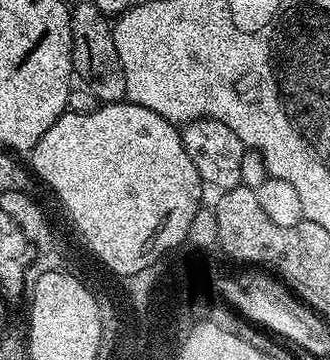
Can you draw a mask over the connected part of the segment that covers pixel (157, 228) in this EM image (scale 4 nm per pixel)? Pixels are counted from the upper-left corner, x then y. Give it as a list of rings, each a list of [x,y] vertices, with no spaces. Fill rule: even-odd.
[[[128,99],[102,104],[90,113],[70,113],[66,111],[49,128],[47,135],[43,135],[43,139],[39,139],[39,143],[35,143],[35,147],[31,150],[31,157],[33,157],[34,169],[32,169],[32,172],[38,178],[47,178],[53,185],[56,185],[57,192],[65,199],[65,204],[73,210],[73,216],[77,218],[77,224],[81,225],[81,229],[85,230],[85,235],[89,237],[89,241],[93,242],[93,248],[97,249],[101,257],[115,269],[139,269],[142,265],[146,265],[146,262],[158,257],[161,250],[177,248],[188,238],[191,219],[195,219],[195,211],[202,208],[203,205],[203,201],[201,201],[203,182],[199,171],[195,171],[195,163],[191,163],[191,155],[187,155],[187,151],[183,147],[183,139],[178,126],[174,122],[163,119],[163,115],[155,115],[155,111],[147,111],[147,107],[134,105]]]

